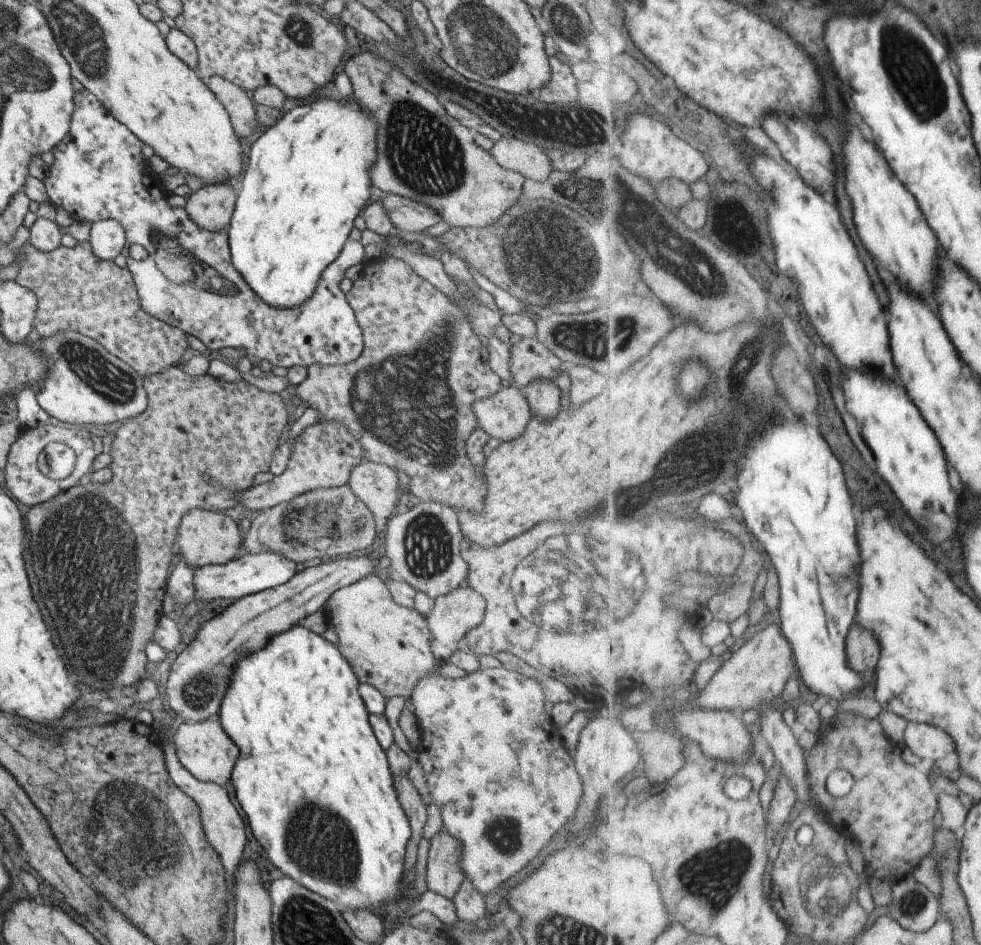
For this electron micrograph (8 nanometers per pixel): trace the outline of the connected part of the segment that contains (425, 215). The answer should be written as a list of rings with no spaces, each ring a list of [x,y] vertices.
[[[387,193],[385,197],[379,199],[387,218],[394,224],[394,231],[399,228],[403,232],[423,232],[425,228],[437,224],[442,218],[429,205],[405,198],[396,194]]]

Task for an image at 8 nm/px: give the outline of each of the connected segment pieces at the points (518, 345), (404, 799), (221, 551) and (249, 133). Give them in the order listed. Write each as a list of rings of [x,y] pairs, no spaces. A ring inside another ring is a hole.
[[[523,337],[509,346],[510,364],[512,372],[509,381],[516,389],[523,390],[527,383],[537,379],[551,379],[563,370],[565,365],[539,339]]]
[[[399,773],[393,784],[397,800],[407,817],[410,826],[410,837],[407,841],[404,856],[404,871],[408,870],[417,858],[417,842],[423,834],[425,824],[425,804],[421,801],[419,794],[405,773]]]
[[[193,509],[182,516],[174,539],[174,544],[180,548],[180,560],[185,561],[193,570],[209,564],[222,565],[239,557],[242,554],[241,543],[238,525],[231,517],[219,511],[203,509]]]
[[[212,76],[208,80],[206,87],[215,95],[221,106],[224,106],[237,138],[253,139],[258,134],[258,122],[251,94],[220,76]]]

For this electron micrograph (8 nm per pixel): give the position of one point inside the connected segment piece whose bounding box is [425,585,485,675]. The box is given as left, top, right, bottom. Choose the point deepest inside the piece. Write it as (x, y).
(454, 613)

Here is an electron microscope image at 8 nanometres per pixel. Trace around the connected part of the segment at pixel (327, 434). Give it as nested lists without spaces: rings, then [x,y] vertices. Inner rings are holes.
[[[317,421],[307,425],[291,441],[292,452],[287,459],[286,469],[272,480],[242,490],[236,499],[251,511],[266,511],[290,498],[302,495],[316,488],[338,487],[348,482],[354,466],[365,461],[359,441],[339,421]]]

